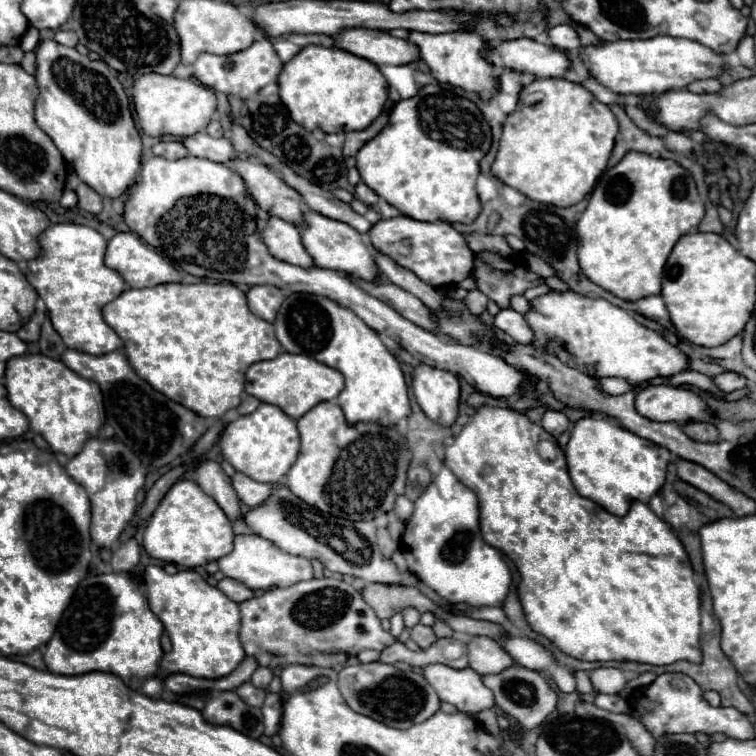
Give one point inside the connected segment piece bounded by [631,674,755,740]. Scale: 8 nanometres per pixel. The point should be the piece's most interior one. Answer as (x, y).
(675, 702)

